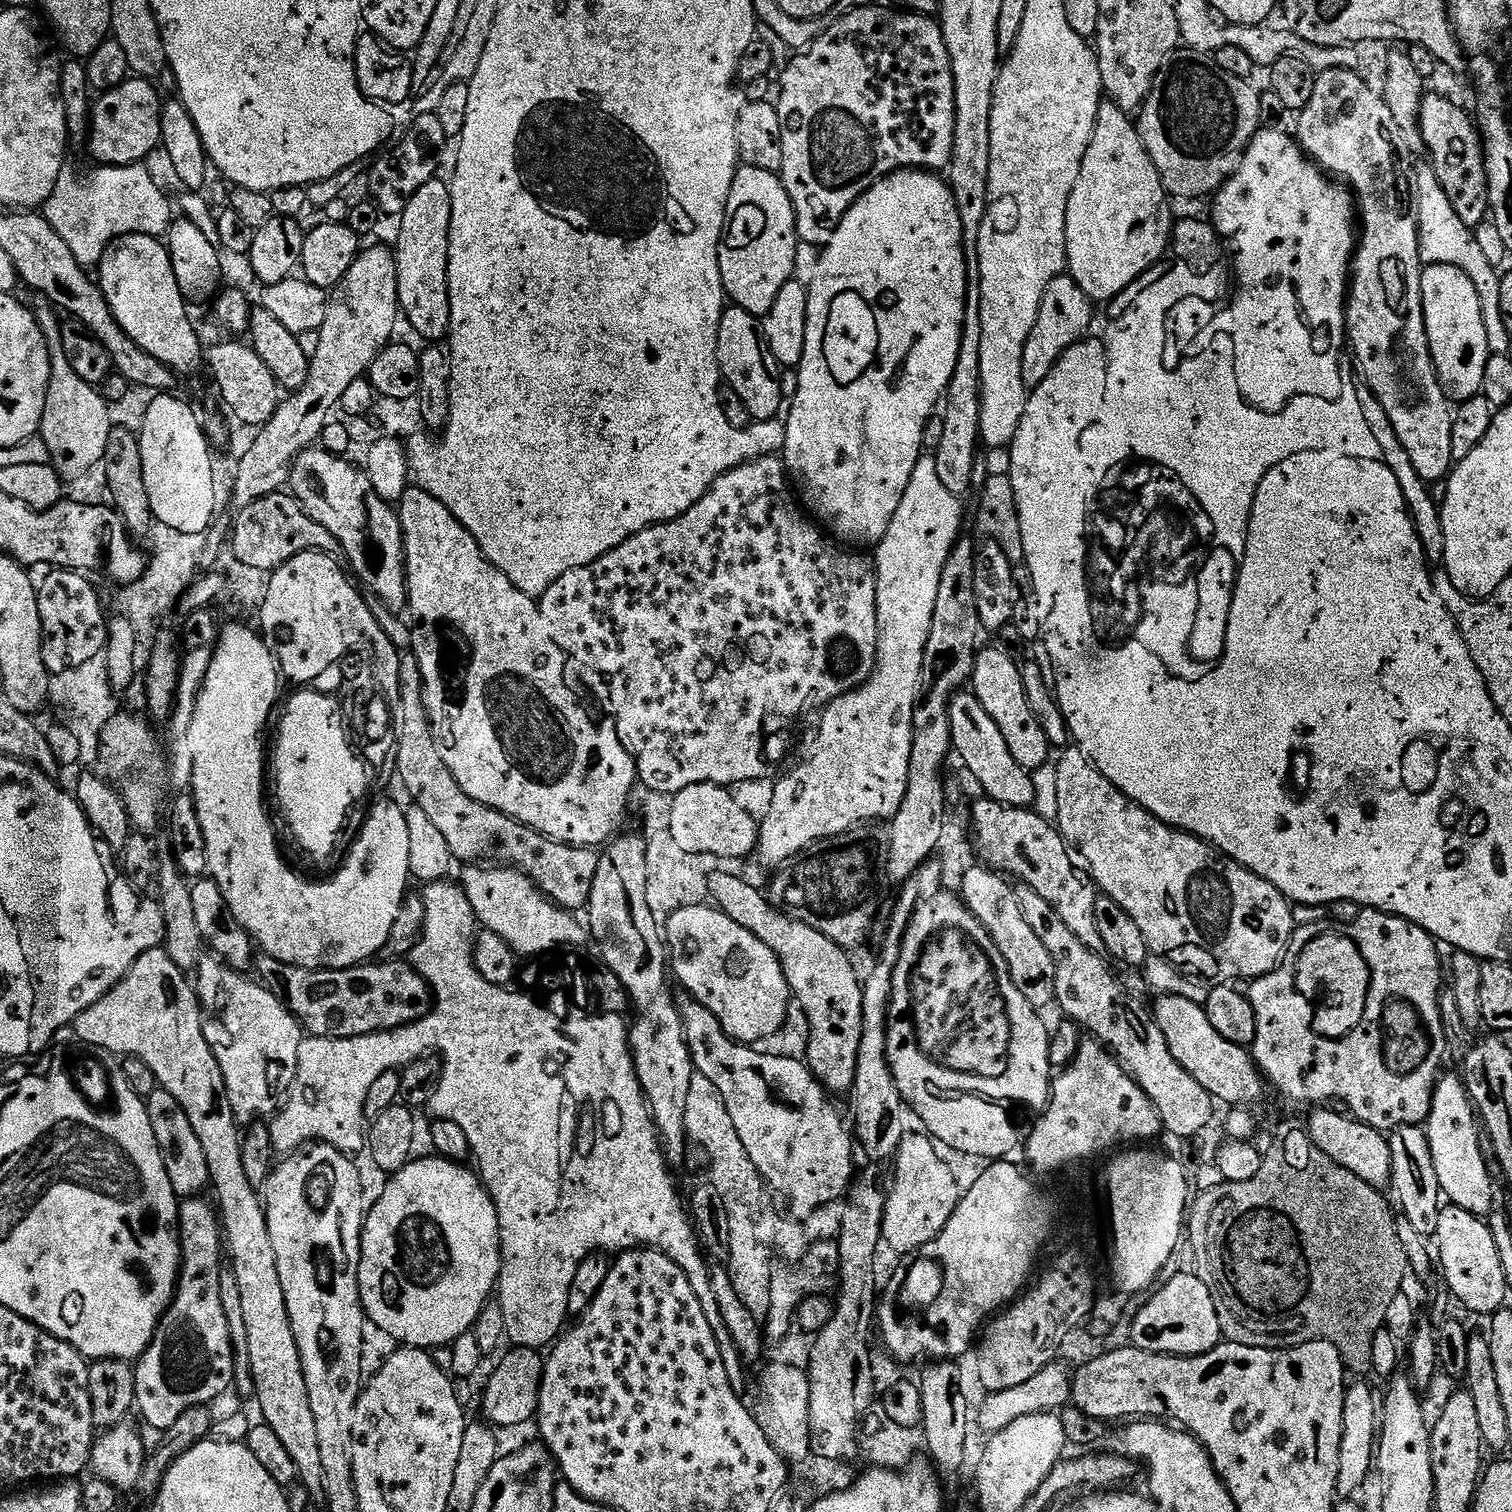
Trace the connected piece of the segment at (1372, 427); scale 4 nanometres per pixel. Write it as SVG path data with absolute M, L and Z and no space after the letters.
M1360 386L1360 389L1357 390L1354 404L1360 409L1360 416L1366 422L1366 428L1370 430L1371 437L1378 442L1379 459L1394 474L1394 478L1402 490L1404 501L1408 504L1408 515L1412 525L1416 527L1416 533L1424 547L1425 557L1432 562L1443 561L1444 535L1442 534L1440 509L1430 500L1429 485L1418 474L1418 470L1414 470L1414 466L1410 462L1410 454L1406 454L1402 442L1398 442L1398 438L1390 426L1390 418L1386 418L1386 410L1382 410L1382 406L1376 401L1367 386Z

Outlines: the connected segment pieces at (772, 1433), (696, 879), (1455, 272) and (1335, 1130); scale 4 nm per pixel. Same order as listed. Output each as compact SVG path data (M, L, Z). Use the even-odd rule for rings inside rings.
M772 1364L764 1372L760 1380L760 1405L755 1405L754 1415L762 1426L770 1446L778 1450L783 1460L795 1462L804 1460L813 1451L812 1435L810 1434L810 1382L807 1371L803 1367L795 1368L792 1364Z
M641 791L642 835L646 842L646 902L653 918L658 922L667 921L679 909L690 905L703 904L709 899L708 881L724 867L718 855L692 856L678 849L670 834L670 819L674 794L661 791Z
M1445 264L1427 265L1420 274L1420 289L1426 338L1444 395L1452 402L1473 400L1481 395L1482 374L1486 374L1490 355L1478 290L1474 290L1474 282L1458 266Z
M1328 1106L1317 1107L1313 1111L1316 1113L1306 1123L1306 1131L1318 1146L1318 1150L1334 1158L1338 1166L1346 1166L1346 1170L1358 1174L1358 1178L1362 1178L1370 1186L1387 1189L1392 1179L1388 1136L1379 1128L1371 1128L1358 1119L1349 1118L1343 1111L1331 1112L1330 1109Z

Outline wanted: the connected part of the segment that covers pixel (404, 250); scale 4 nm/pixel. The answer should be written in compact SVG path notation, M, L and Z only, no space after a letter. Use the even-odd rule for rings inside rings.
M434 178L409 198L398 216L400 233L396 236L394 257L399 311L427 342L443 341L450 326L448 235L451 209L451 187L445 181L443 184L440 178Z

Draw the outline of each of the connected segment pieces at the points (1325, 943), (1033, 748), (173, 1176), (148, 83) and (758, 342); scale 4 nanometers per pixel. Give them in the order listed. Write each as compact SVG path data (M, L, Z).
M1344 934L1313 941L1306 953L1300 961L1298 984L1300 990L1305 991L1308 996L1320 998L1316 1028L1330 1036L1346 1033L1348 1028L1355 1025L1356 1020L1362 1020L1360 1012L1362 1006L1366 1006L1369 990L1369 966L1362 958L1360 948Z
M996 648L981 649L976 655L976 665L972 671L970 691L976 695L983 709L998 726L1007 749L1015 762L1029 772L1036 771L1049 763L1052 747L1041 728L1041 724L1033 716L1026 698L1024 680L1020 668L1002 650Z
M157 1087L154 1094L146 1097L150 1126L154 1126L154 1138L158 1138L158 1150L164 1159L166 1174L170 1178L170 1186L174 1186L177 1197L199 1197L203 1188L209 1187L208 1163L202 1150L202 1142L198 1142L198 1134L194 1134L194 1126L190 1126L190 1118L186 1118L186 1110L178 1106L178 1098L165 1088Z
M129 78L124 83L111 88L109 92L99 97L100 101L93 103L90 108L90 131L86 137L88 148L100 166L115 166L117 164L139 164L147 161L148 157L157 150L161 143L160 113L162 97L156 93L156 88L151 79Z
M735 306L725 307L718 330L716 362L720 366L721 377L741 398L753 421L772 422L779 417L776 415L779 414L780 403L784 400L784 392L780 389L782 372L771 353L761 321L757 317Z

